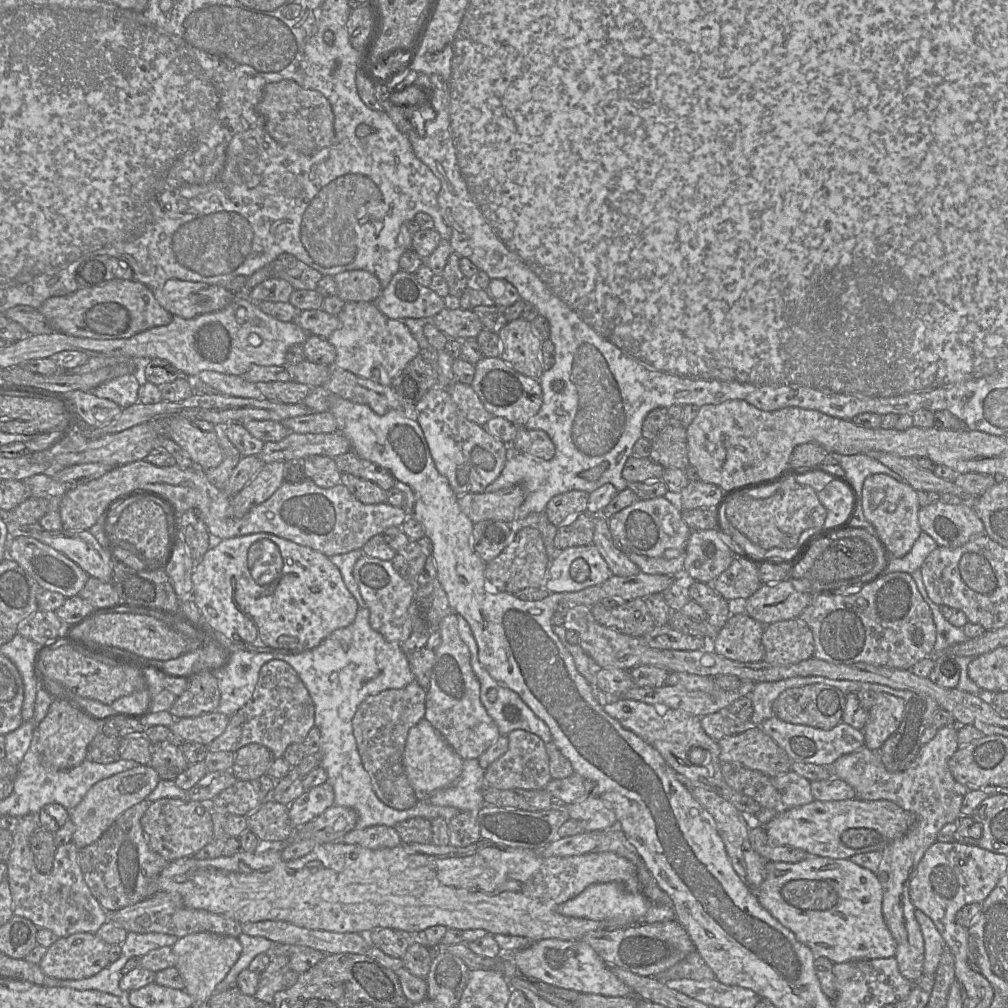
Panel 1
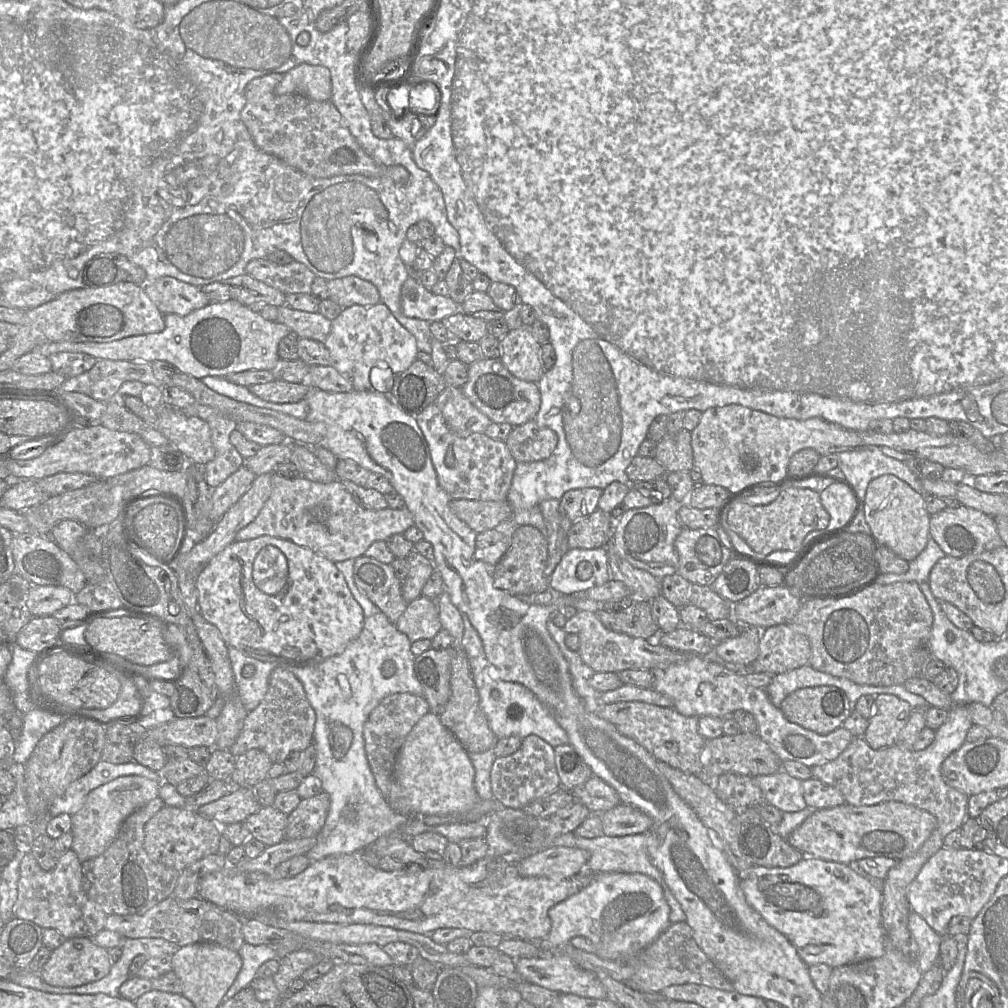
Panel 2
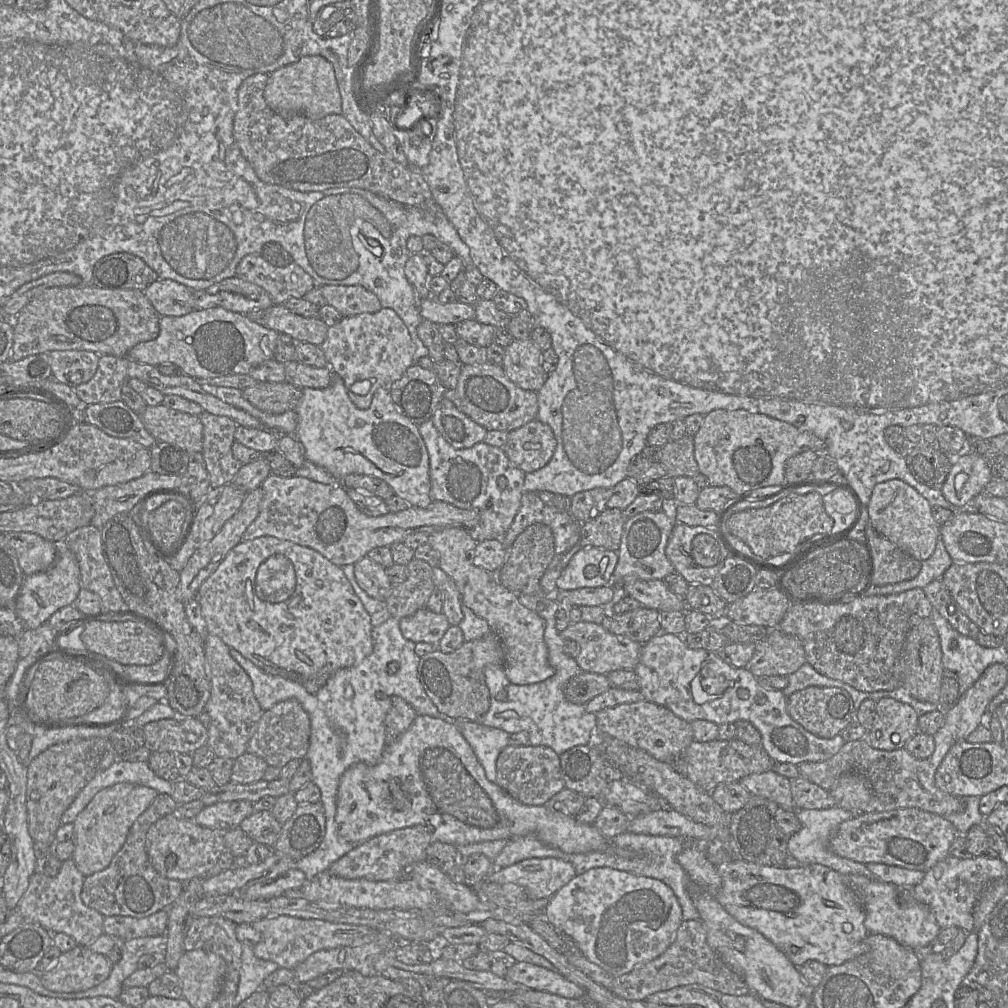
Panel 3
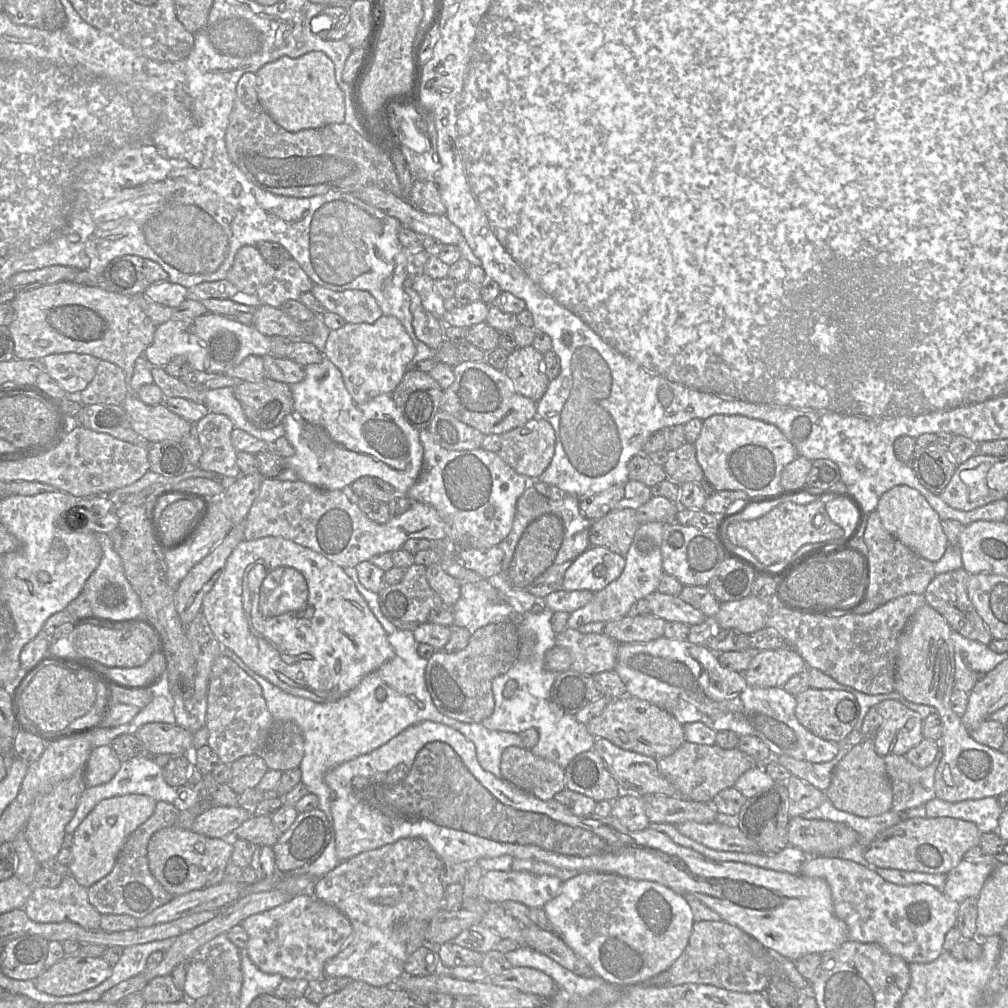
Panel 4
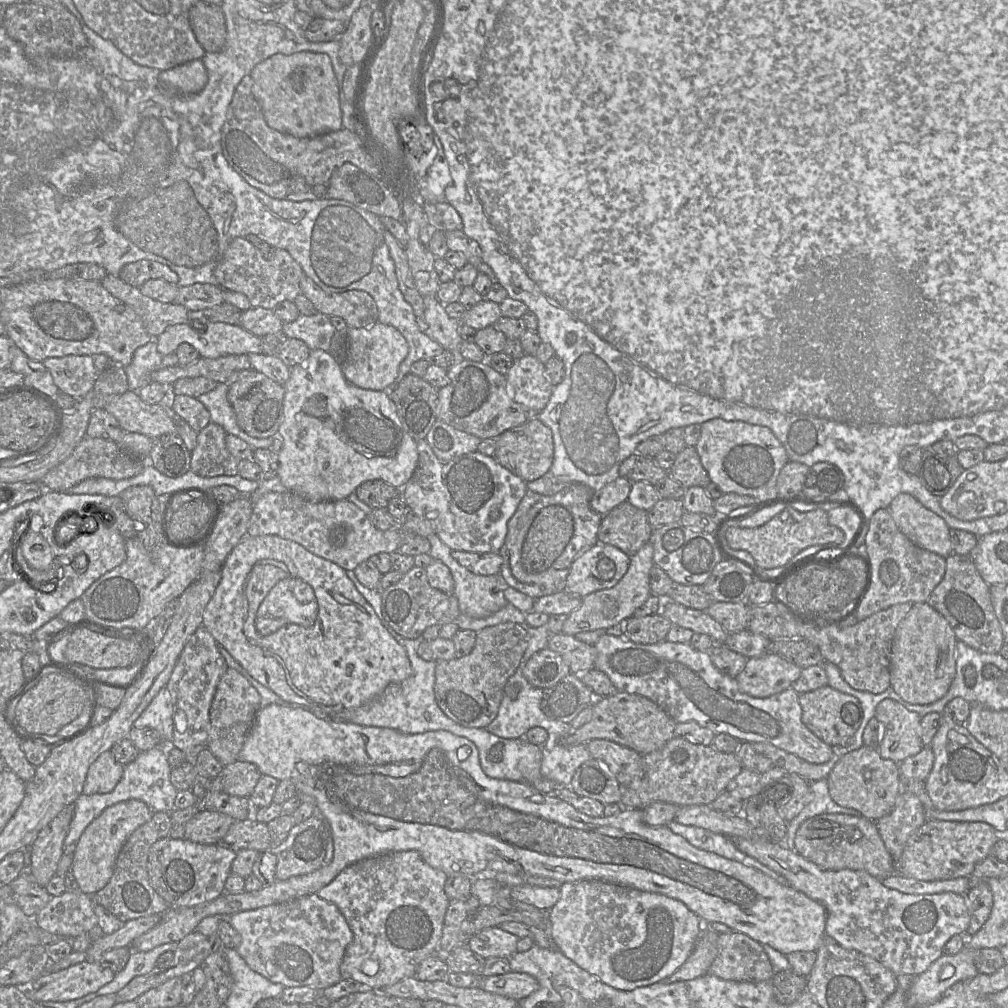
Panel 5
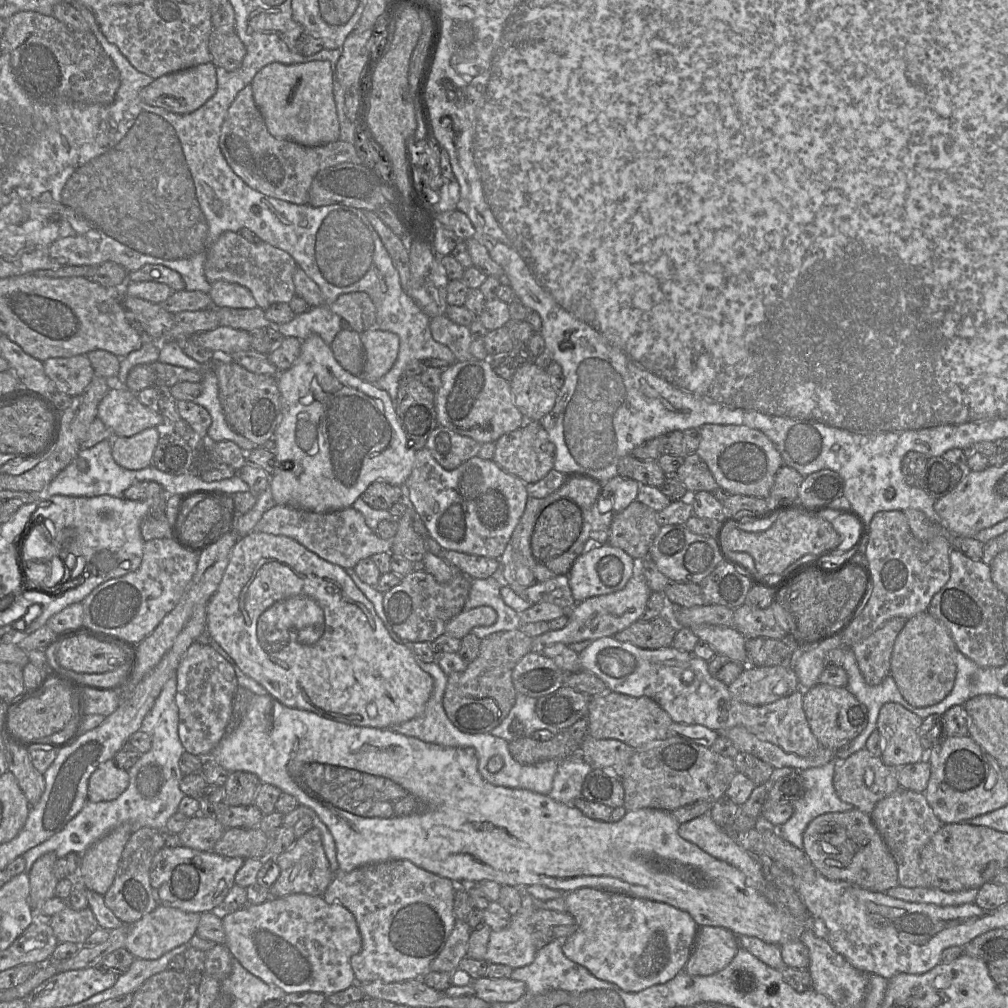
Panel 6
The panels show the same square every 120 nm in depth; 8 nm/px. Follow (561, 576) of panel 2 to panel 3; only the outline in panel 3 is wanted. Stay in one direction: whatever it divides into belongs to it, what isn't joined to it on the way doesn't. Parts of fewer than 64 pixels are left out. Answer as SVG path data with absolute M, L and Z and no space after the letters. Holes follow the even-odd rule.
M597 547L581 548L558 577L557 590L610 585L617 562L616 551Z

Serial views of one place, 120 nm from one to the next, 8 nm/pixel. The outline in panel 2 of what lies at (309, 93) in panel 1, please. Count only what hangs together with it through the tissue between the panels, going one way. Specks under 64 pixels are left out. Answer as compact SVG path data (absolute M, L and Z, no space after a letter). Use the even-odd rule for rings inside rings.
M270 73L251 80L246 86L246 103L241 111L241 119L258 149L314 178L361 174L372 178L390 179L398 185L404 185L409 181L410 173L405 167L378 163L362 149L332 101L316 101L299 93L277 95L275 88L282 78L283 74Z

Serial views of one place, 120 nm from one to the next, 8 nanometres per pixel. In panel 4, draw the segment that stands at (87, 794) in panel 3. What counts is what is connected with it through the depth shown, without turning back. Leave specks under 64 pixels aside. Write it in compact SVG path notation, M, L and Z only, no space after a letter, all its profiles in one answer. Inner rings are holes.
M147 755L134 757L121 763L116 775L107 783L94 787L87 787L76 808L72 819L65 827L65 833L74 834L85 817L102 800L126 794L143 794L154 798L157 802L164 801L174 804L176 788L167 784L163 777L163 768L151 760Z

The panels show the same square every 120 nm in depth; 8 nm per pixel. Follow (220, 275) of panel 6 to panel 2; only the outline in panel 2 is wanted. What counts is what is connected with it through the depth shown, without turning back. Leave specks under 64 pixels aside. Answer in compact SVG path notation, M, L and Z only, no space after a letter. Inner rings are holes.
M267 258L250 261L246 274L265 284L289 294L310 294L316 275L304 264L293 261L287 265L278 265Z

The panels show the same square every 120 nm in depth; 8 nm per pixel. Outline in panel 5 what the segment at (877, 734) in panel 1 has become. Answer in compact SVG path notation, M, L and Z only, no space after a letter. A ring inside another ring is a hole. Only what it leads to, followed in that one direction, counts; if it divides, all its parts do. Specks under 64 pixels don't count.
M892 699L876 706L875 717L881 724L879 754L884 759L901 763L918 754L924 747L921 716Z

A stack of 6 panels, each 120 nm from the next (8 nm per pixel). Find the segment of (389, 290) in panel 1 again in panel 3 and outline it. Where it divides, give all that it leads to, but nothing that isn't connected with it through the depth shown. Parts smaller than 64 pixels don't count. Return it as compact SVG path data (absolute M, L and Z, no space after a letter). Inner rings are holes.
M435 297L420 298L420 314L424 319L437 325L457 324L459 322L475 318L473 305L458 301L440 303Z

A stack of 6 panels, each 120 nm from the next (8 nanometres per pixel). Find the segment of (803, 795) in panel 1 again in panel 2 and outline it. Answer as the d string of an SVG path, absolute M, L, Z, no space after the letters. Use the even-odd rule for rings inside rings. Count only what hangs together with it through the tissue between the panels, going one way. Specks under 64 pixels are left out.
M782 769L753 779L763 792L764 801L783 812L801 811L808 806L803 796L803 781Z

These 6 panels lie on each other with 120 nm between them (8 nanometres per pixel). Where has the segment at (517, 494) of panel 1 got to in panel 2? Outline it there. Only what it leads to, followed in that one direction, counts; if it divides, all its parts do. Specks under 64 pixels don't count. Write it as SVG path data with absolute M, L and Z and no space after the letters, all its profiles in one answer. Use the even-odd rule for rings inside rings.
M451 499L450 508L460 520L477 534L499 526L511 518L513 514L507 500Z

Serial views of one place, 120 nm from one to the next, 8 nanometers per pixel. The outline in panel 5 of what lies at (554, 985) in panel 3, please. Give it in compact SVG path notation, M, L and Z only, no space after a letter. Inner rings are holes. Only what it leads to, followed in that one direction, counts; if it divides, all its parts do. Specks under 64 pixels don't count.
M508 972L481 978L480 988L487 992L521 1001L538 988L537 980L527 973Z

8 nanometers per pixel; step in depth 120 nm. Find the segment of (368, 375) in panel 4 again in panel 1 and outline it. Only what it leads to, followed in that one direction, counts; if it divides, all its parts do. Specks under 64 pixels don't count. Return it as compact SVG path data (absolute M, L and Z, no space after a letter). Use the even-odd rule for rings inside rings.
M346 302L337 316L340 327L328 338L336 350L333 367L343 369L365 378L372 378L372 371L377 366L383 366L393 379L420 352L420 347L408 327L402 320L385 316L371 302Z

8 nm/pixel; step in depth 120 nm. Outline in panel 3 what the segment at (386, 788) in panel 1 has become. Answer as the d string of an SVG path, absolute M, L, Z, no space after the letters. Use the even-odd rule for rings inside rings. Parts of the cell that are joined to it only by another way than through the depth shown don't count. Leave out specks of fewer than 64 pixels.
M393 696L384 720L385 746L395 742L417 717L414 708L399 696Z

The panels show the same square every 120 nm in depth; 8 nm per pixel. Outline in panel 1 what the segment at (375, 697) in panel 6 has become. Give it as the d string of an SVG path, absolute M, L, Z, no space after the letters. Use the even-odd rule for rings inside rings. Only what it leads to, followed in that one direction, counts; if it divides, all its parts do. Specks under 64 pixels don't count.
M255 533L224 540L217 540L205 553L199 562L196 562L192 574L192 599L199 611L202 619L213 634L222 640L229 648L247 649L256 652L271 652L282 654L298 654L311 650L318 646L333 631L344 628L353 623L359 605L354 596L347 589L340 570L323 553L313 550L310 547L299 545L291 540L280 538L268 533Z

